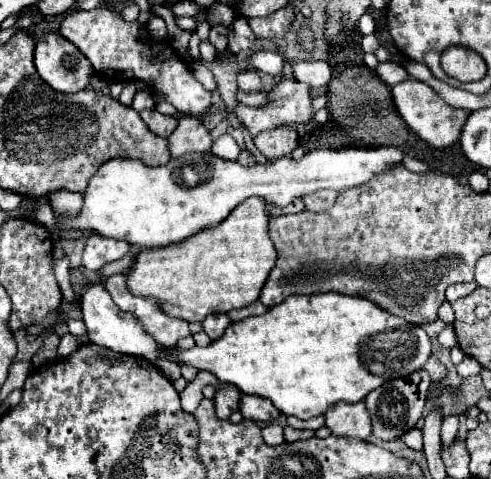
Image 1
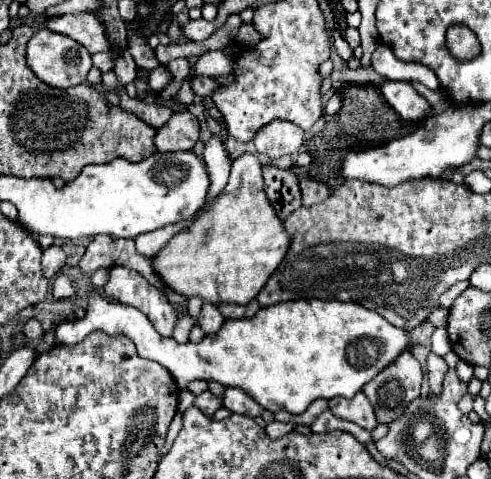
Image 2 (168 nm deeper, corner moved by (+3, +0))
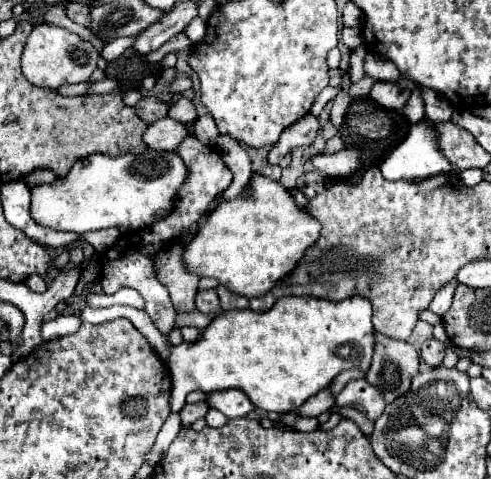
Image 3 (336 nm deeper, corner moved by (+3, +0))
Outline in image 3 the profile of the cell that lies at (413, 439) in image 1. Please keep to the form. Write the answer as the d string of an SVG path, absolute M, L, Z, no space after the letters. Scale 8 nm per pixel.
M334 405L332 412L338 412L343 417L352 419L366 436L370 436L374 431L374 422L370 421L366 418L365 414L354 408L347 407L339 409Z

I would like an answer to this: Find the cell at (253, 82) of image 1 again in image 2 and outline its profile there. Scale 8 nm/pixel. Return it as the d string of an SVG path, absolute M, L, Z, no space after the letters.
M223 50L205 52L193 66L193 76L211 76L211 78L227 78L231 74L233 62L223 54Z

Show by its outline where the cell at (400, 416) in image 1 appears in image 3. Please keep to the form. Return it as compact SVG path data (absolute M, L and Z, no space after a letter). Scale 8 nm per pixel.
M379 334L375 356L365 380L379 388L383 400L391 404L399 396L403 396L415 374L419 372L419 356L415 348L403 340L387 340L387 336Z

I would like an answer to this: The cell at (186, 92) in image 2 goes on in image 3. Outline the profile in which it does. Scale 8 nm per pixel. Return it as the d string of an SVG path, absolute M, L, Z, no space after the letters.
M179 98L171 110L168 112L168 116L171 118L177 118L179 122L189 122L189 120L195 120L195 108L193 108L193 102L189 98Z

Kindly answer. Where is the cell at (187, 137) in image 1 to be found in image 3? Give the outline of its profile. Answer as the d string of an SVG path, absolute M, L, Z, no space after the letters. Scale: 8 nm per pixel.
M167 116L163 120L153 122L145 130L143 140L153 150L169 150L169 152L173 152L185 140L185 136L187 136L185 124L181 124L179 120L173 120L173 118Z

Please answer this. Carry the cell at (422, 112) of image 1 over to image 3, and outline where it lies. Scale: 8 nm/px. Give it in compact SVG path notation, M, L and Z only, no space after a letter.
M375 82L369 96L387 110L401 110L409 100L411 90L409 88L399 88L393 82Z

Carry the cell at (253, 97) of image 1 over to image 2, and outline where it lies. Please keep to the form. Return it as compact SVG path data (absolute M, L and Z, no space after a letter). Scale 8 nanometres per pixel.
M199 76L199 78L193 78L193 92L201 98L209 96L213 92L213 88L217 88L217 80L209 78L209 76Z

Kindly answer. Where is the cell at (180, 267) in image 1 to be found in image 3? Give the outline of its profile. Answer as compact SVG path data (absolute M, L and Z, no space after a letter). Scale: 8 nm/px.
M253 172L249 184L241 190L241 194L233 200L221 202L209 214L207 222L197 230L193 240L183 246L185 272L197 278L215 278L221 286L227 286L229 292L235 292L245 298L263 296L267 290L271 290L273 284L277 284L293 272L297 262L303 258L305 250L319 238L319 228L321 224L315 218L301 212L301 208L293 202L285 186L259 172Z

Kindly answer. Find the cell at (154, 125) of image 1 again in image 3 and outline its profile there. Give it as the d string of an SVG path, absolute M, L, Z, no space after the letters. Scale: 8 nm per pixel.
M141 98L137 102L135 110L137 110L137 116L141 116L147 124L153 124L153 122L157 122L157 120L167 116L169 104L159 100L159 98Z

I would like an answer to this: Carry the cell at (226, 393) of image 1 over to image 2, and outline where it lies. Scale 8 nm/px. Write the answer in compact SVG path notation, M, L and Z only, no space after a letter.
M207 390L207 392L203 392L201 396L195 398L195 406L197 406L205 416L211 418L211 416L215 414L215 410L221 408L221 398L215 398L215 396Z

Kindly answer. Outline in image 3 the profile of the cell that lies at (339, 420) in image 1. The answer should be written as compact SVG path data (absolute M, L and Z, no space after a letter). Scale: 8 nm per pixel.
M359 378L359 380L347 382L343 392L335 398L335 406L337 408L347 408L347 406L355 408L355 410L363 412L369 420L375 422L383 414L385 402L375 386L369 386L365 382L365 378Z

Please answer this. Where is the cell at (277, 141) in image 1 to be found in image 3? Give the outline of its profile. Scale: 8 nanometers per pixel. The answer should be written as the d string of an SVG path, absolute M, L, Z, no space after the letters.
M307 114L305 118L297 120L289 128L285 128L281 138L271 146L271 152L269 152L269 158L267 158L269 164L279 164L279 160L285 154L289 154L293 148L311 144L317 136L317 130L319 130L319 120L313 114Z

